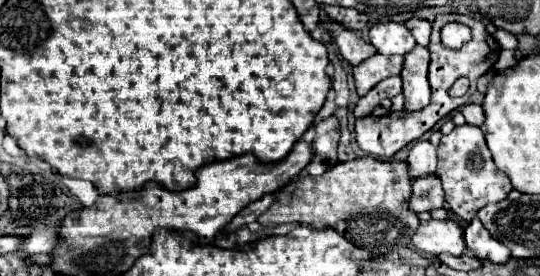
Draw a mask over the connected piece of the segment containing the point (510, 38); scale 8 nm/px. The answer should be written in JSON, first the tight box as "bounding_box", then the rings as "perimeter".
{"bounding_box":[493,29,518,50],"perimeter":[[[498,29],[493,37],[500,45],[500,49],[513,50],[518,45],[516,36],[502,29]]]}

